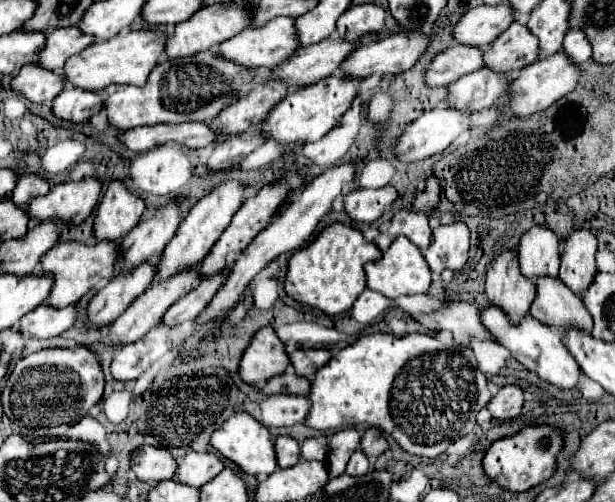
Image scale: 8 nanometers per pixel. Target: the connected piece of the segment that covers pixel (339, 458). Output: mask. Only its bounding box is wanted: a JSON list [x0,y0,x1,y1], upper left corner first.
[327,427,361,477]

